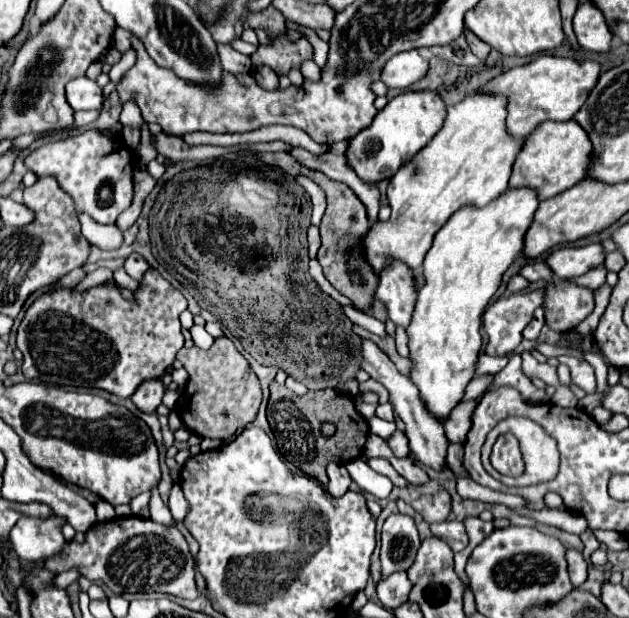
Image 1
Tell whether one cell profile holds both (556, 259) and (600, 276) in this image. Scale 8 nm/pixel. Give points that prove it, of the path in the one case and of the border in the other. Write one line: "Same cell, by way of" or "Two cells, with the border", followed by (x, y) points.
Two cells, with the border (570, 280), (605, 265)

